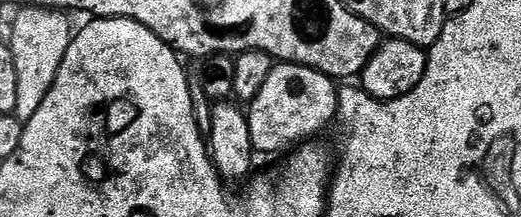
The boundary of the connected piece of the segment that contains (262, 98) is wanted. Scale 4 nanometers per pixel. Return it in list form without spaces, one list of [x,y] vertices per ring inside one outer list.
[[[275,63],[274,69],[264,78],[264,86],[249,101],[246,117],[248,131],[252,133],[255,153],[282,152],[309,141],[321,128],[326,128],[338,114],[339,85],[320,70],[303,64]]]

